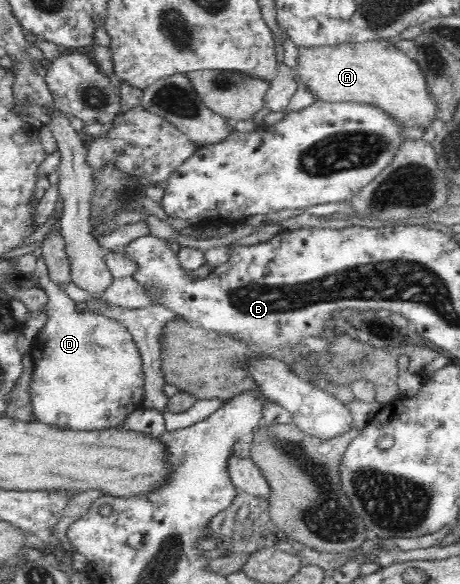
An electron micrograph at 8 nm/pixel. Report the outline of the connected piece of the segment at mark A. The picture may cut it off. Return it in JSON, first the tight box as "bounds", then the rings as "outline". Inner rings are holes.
{"bounds":[296,39,436,129],"outline":[[[387,39],[296,47],[296,71],[316,100],[367,101],[389,111],[405,126],[423,126],[426,129],[429,124],[435,124],[436,108],[427,92],[421,69],[404,52],[388,44]]]}

